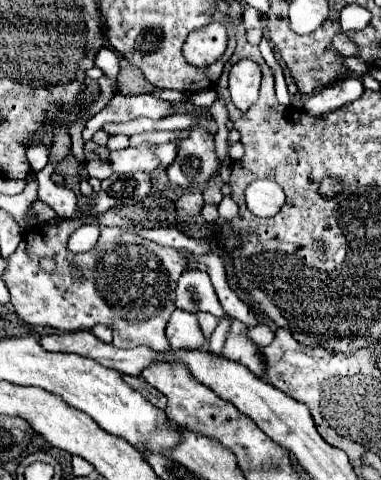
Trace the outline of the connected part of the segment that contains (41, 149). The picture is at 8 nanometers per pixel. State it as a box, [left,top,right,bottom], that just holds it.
[27,139,47,171]

